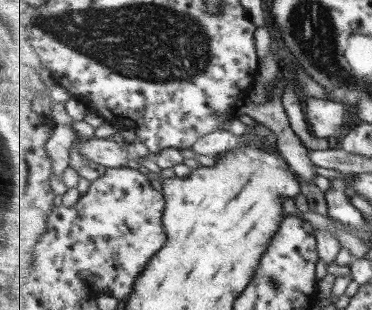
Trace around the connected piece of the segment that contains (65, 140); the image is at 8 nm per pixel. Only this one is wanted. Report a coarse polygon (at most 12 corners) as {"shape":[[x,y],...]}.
{"shape":[[70,124],[55,126],[49,136],[53,176],[61,189],[68,150],[75,137]]}

